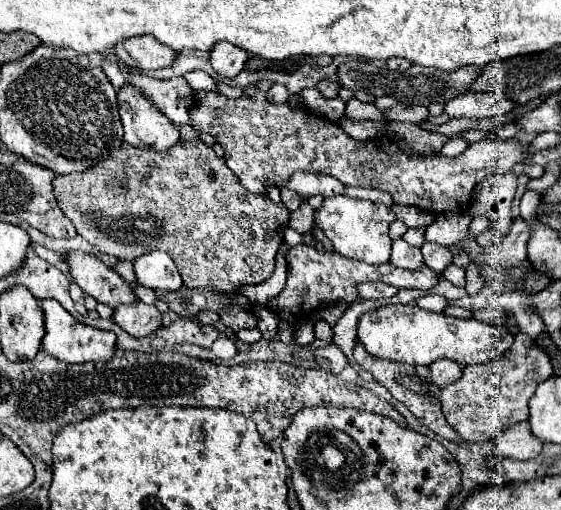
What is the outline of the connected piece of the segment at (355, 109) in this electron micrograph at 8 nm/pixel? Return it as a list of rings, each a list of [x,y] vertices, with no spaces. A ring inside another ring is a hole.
[[[353,97],[346,105],[345,117],[352,121],[378,120],[386,123],[384,113],[374,103],[364,103]]]

